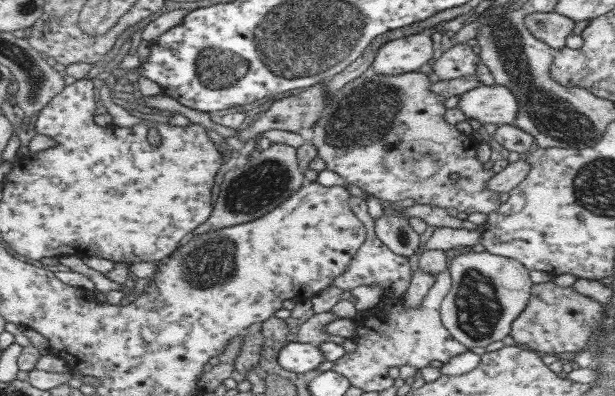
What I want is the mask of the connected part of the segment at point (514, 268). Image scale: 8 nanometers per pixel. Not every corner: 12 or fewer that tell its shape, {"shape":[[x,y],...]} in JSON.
{"shape":[[484,252],[452,258],[441,324],[466,349],[509,335],[529,271]]}

